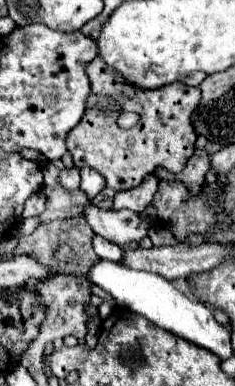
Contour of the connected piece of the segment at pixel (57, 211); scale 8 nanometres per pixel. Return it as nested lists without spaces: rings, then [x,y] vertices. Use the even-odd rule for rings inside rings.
[[[49,162],[43,168],[45,172],[45,182],[43,182],[43,192],[47,196],[47,208],[41,214],[41,220],[65,220],[65,218],[75,218],[83,216],[85,204],[89,204],[89,196],[85,196],[81,190],[69,194],[59,188],[57,176],[59,170]]]

